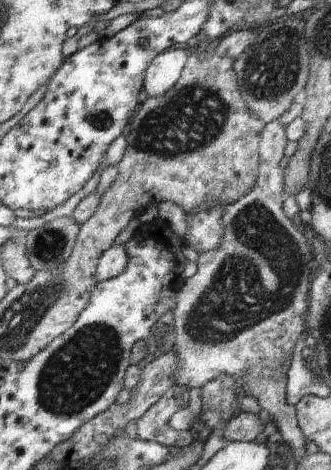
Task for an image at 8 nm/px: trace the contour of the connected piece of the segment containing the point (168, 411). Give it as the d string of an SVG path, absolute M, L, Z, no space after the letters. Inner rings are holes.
M174 397L157 400L156 404L137 420L138 438L171 449L188 446L195 439L191 431L178 431L169 424L170 418L180 409Z

